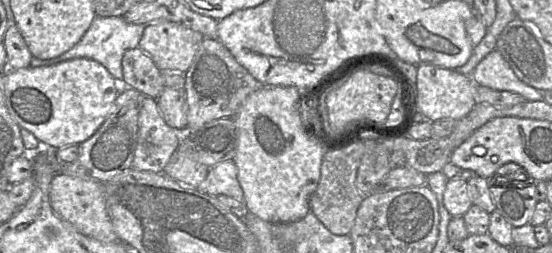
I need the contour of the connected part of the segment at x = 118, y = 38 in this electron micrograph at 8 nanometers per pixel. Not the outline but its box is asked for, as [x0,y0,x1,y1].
[30,16,146,84]

